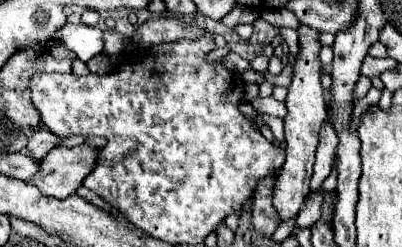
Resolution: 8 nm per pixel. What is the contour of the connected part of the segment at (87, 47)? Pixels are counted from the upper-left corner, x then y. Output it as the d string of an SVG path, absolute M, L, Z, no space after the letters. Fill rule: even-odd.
M65 24L63 28L59 28L55 32L53 38L59 38L83 62L87 62L89 58L103 52L103 32L95 26Z

